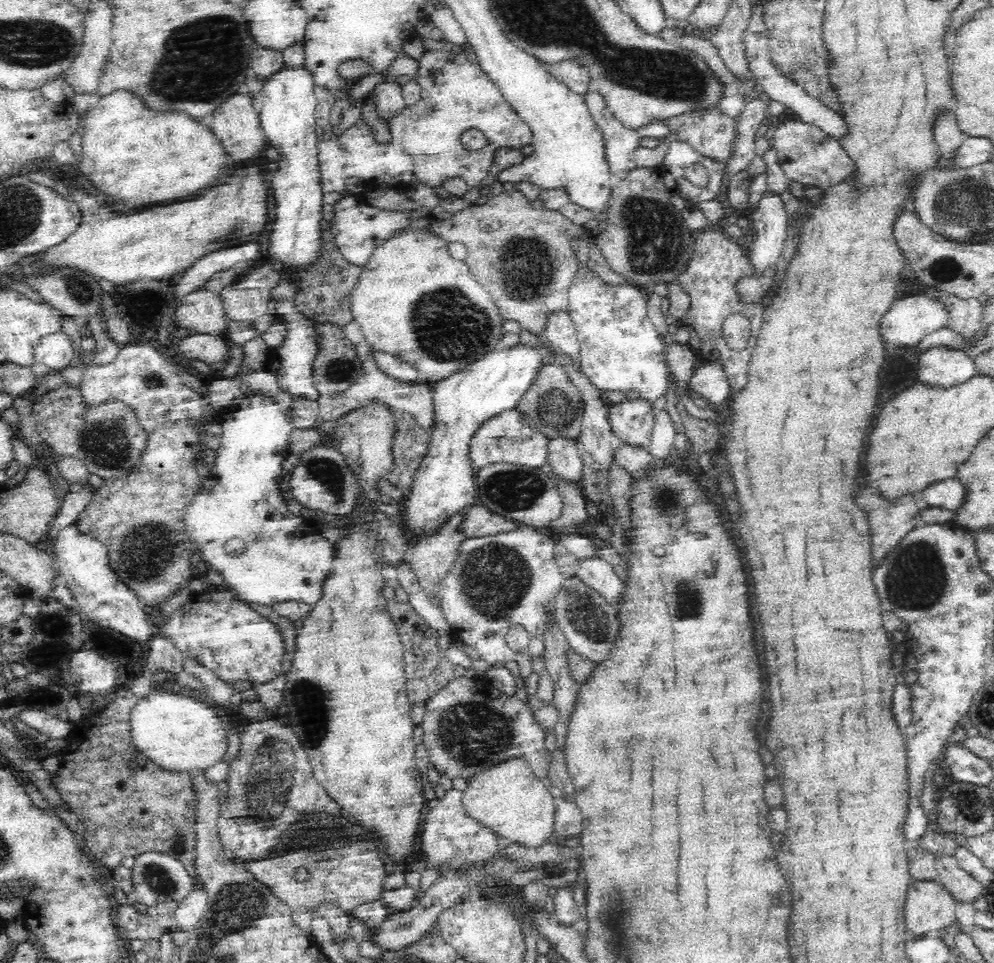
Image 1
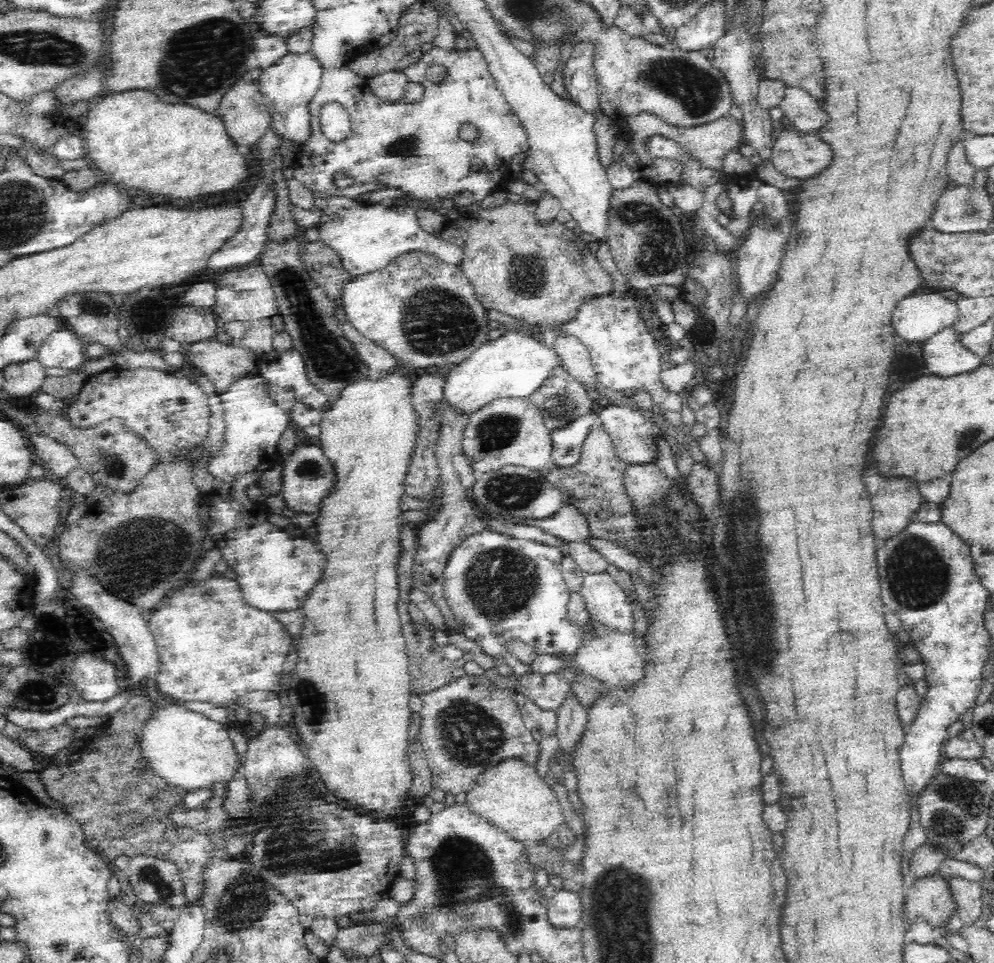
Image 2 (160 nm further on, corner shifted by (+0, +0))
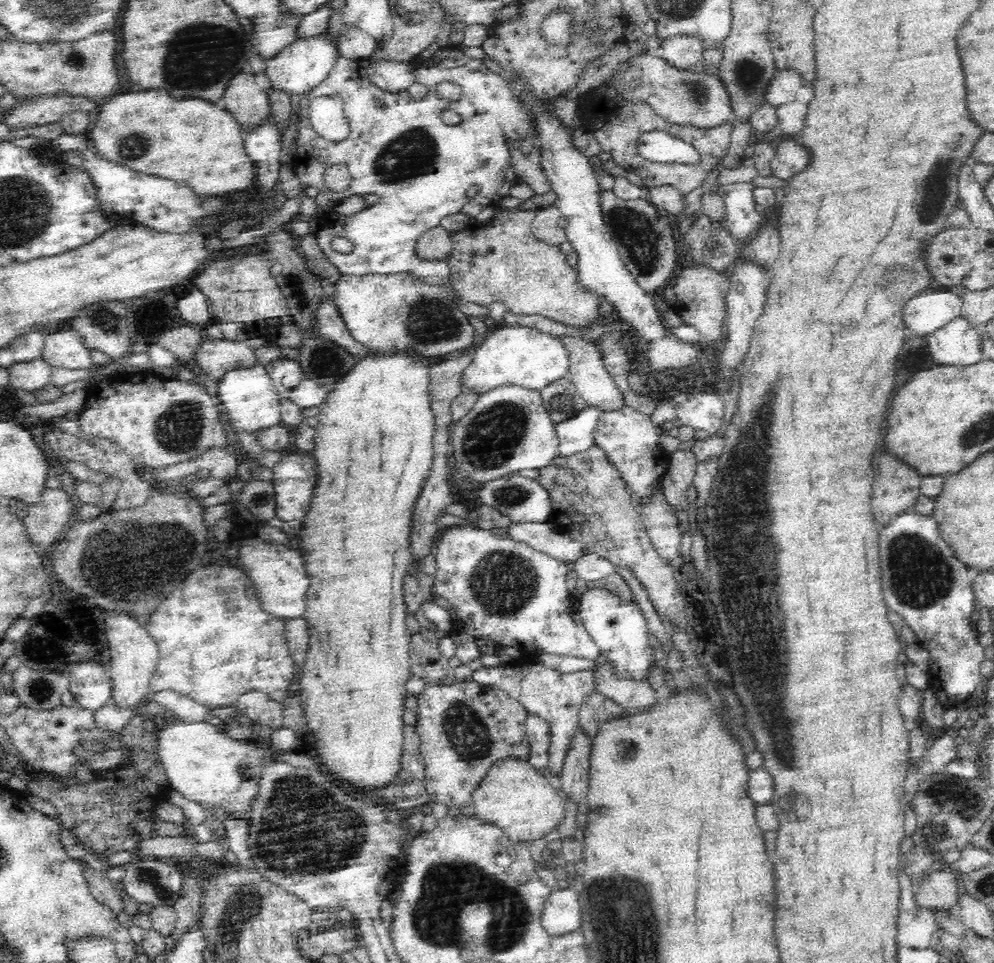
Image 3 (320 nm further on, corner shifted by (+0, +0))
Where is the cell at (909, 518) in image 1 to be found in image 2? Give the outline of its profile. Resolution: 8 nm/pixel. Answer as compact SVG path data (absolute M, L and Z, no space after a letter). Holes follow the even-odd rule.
M872 468L864 472L864 488L870 494L870 498L874 498L872 500L872 513L874 514L872 528L876 536L876 548L882 548L888 540L900 535L900 532L912 523L914 514L918 513L920 505L924 502L917 486L918 484L909 482L909 480L880 480L880 476L872 472Z

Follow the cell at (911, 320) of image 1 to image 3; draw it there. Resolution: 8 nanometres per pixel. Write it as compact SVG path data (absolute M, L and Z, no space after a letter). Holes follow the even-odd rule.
M922 290L902 308L902 322L914 336L928 336L960 317L962 300L949 291Z

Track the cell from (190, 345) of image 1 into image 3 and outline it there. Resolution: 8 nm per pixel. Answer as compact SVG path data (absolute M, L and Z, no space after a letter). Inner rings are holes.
M205 338L194 351L194 362L205 371L212 382L218 386L226 372L232 370L248 370L258 363L255 350L250 348L245 341L208 339Z

